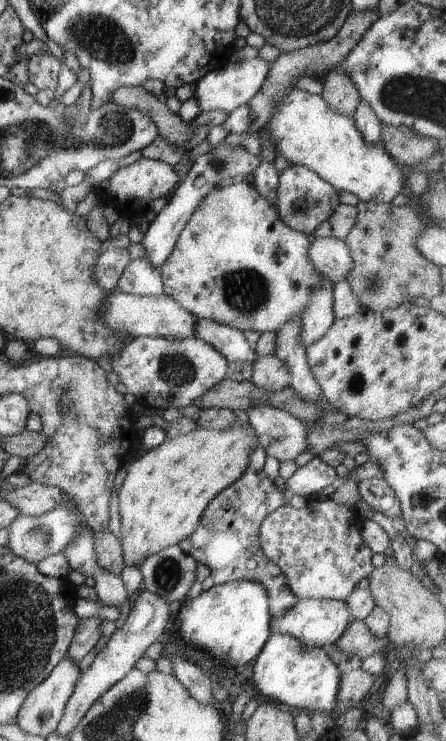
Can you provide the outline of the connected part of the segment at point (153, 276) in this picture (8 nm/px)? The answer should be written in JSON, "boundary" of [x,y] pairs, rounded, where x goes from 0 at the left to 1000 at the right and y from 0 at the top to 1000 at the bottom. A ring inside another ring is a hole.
{"boundary":[[[327,348],[294,351],[262,385],[271,395],[312,399],[361,399],[365,390],[361,368]]]}

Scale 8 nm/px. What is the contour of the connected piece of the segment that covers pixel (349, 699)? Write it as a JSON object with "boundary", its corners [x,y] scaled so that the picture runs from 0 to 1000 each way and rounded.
{"boundary":[[[809,903],[789,904],[767,911],[762,926],[758,926],[758,937],[753,937],[749,961],[762,964],[787,955],[805,954],[841,916],[843,912]]]}

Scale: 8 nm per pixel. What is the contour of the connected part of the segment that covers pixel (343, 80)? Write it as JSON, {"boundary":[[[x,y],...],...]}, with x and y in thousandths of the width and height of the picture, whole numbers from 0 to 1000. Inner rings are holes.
{"boundary":[[[749,92],[731,100],[717,128],[740,140],[744,148],[758,148],[762,154],[794,157],[798,146],[807,143],[803,116],[794,115],[776,97],[767,97],[767,92]]]}

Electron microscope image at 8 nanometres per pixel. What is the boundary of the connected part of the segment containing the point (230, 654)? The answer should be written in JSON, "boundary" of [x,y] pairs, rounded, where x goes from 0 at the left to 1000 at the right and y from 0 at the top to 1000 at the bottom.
{"boundary":[[[538,783],[480,789],[444,807],[415,808],[406,816],[392,839],[395,858],[466,887],[498,891],[502,897],[525,904],[572,891],[610,856],[605,839],[612,833],[601,802],[583,788],[567,784]]]}

